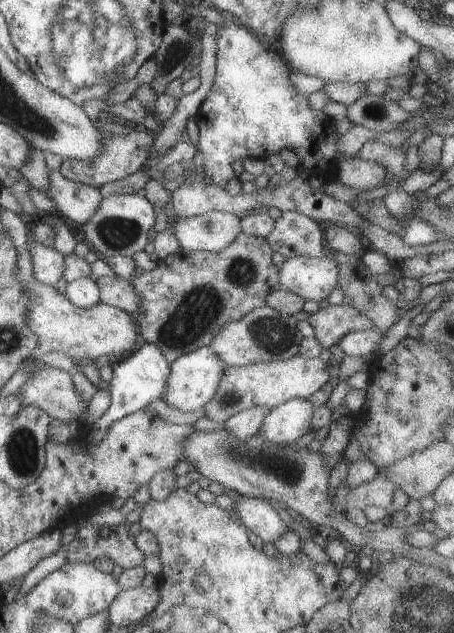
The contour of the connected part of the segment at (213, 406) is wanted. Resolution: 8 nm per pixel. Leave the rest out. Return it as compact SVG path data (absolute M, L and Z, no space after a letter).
M298 354L283 361L225 366L212 400L203 406L204 417L224 424L229 416L248 407L262 405L271 409L292 397L308 399L328 380L328 376L328 362L319 357L305 359Z

